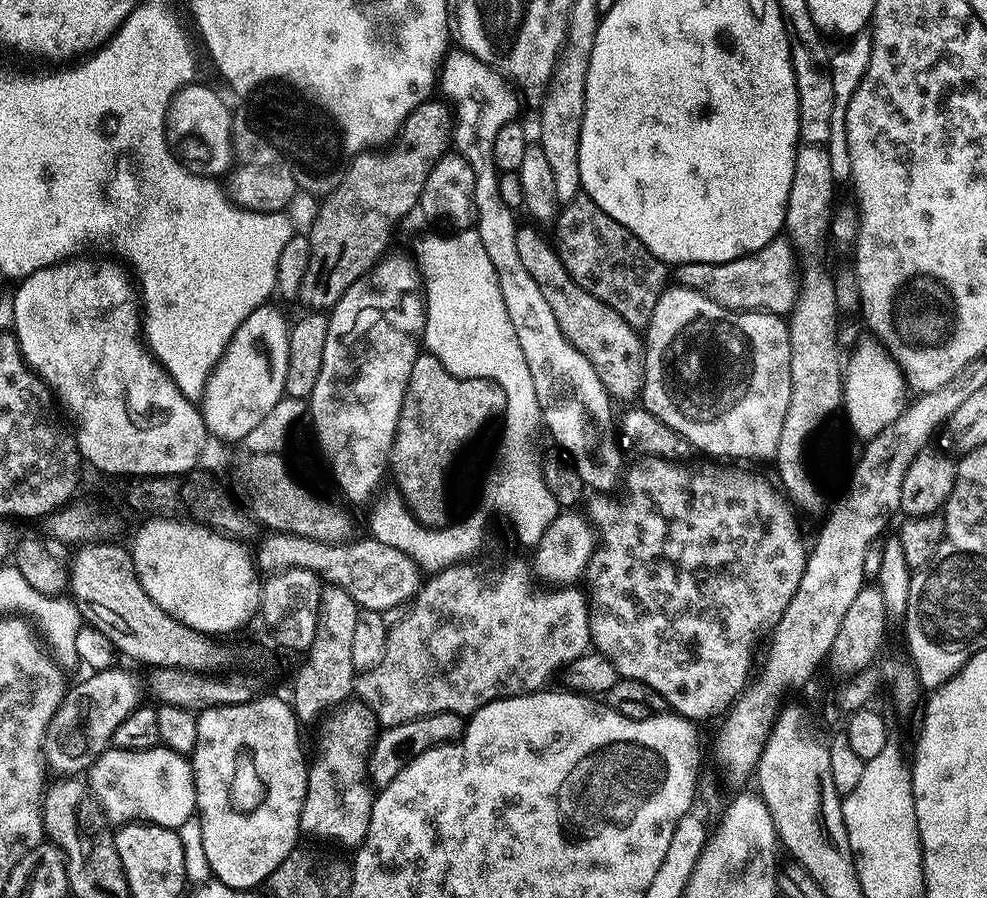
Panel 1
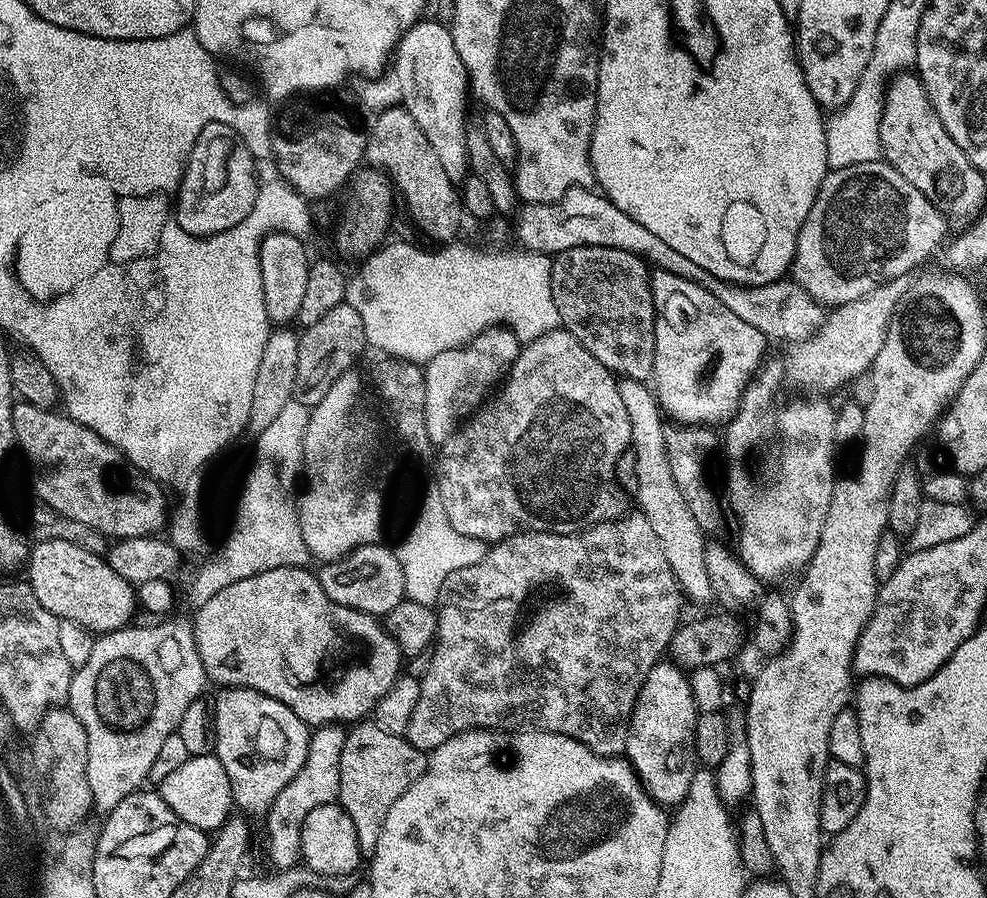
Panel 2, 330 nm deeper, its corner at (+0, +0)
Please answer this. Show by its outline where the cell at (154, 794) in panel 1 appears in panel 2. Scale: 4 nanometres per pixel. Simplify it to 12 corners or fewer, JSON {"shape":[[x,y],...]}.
{"shape":[[215,754],[189,756],[160,797],[206,834],[233,815]]}

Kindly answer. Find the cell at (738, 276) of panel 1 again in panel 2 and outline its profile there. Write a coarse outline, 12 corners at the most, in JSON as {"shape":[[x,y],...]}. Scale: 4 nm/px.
{"shape":[[883,159],[831,169],[791,279],[819,304],[908,276],[949,221]]}

